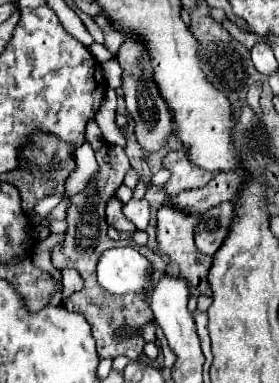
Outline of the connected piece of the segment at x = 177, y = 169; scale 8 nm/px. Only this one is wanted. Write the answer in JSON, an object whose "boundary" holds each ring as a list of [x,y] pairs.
{"boundary":[[[176,150],[176,152],[168,152],[162,160],[162,168],[170,170],[170,180],[166,182],[164,190],[166,190],[166,196],[176,196],[180,194],[182,190],[190,190],[190,188],[200,188],[204,186],[212,174],[194,166],[186,152],[184,150]]]}

